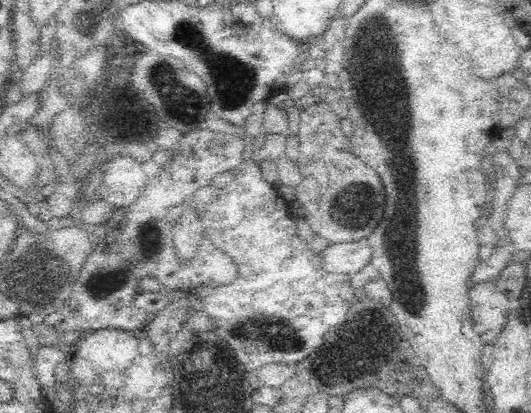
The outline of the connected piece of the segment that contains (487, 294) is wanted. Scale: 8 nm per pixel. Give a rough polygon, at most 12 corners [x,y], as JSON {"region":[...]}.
{"region":[[492,281],[470,287],[475,332],[491,347],[508,321]]}

